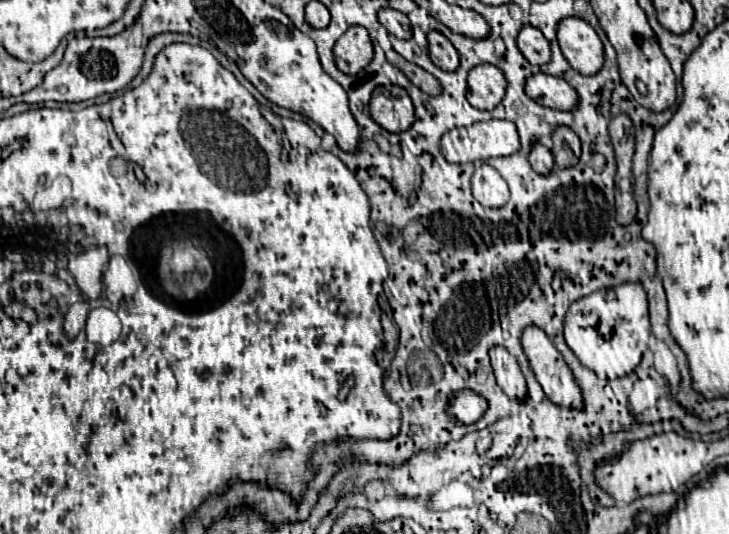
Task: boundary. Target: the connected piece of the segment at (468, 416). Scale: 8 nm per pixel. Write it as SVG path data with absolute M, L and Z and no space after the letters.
M463 390L463 392L457 392L455 394L455 400L451 402L449 410L451 414L461 420L463 424L471 424L471 422L477 422L483 414L483 410L487 408L487 402L485 398L477 396L475 392L471 390Z

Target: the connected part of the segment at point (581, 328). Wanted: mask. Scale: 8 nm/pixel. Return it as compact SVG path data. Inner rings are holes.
M627 282L615 290L597 290L575 300L565 314L567 346L599 378L617 378L633 372L641 362L641 354L647 350L649 332L647 294L639 282Z

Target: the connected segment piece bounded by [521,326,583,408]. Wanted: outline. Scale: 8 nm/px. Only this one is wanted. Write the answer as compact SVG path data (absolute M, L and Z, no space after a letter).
M527 326L521 336L521 346L549 400L559 406L581 408L581 390L551 338L541 328Z

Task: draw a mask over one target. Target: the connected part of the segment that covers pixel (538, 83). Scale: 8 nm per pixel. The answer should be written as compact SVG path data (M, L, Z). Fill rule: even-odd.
M543 72L525 80L525 94L537 104L555 110L573 110L577 106L577 92L563 78Z

